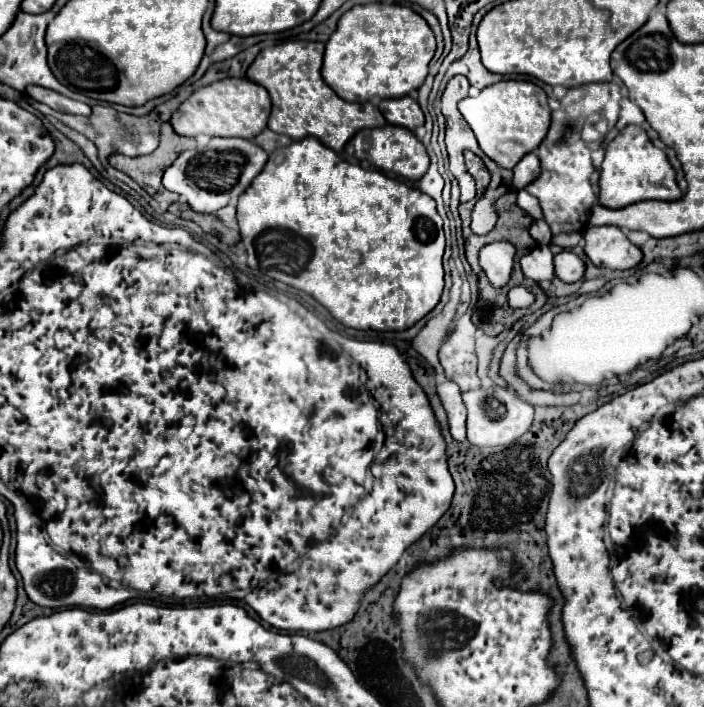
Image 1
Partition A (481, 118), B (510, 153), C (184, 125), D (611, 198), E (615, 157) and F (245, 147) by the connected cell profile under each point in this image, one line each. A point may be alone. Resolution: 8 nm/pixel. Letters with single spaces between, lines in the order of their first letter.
A B
C
D E
F

